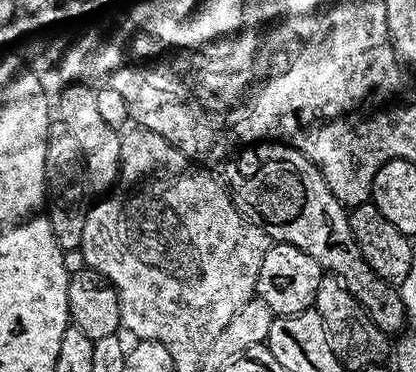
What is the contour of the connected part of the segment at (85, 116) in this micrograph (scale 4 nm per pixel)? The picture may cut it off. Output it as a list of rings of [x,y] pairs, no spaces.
[[[68,83],[63,86],[60,98],[55,98],[54,113],[59,121],[74,135],[78,147],[82,147],[82,159],[86,163],[88,188],[93,194],[104,195],[115,186],[120,178],[120,138],[121,134],[110,123],[102,120],[98,112],[98,95],[90,85]]]

